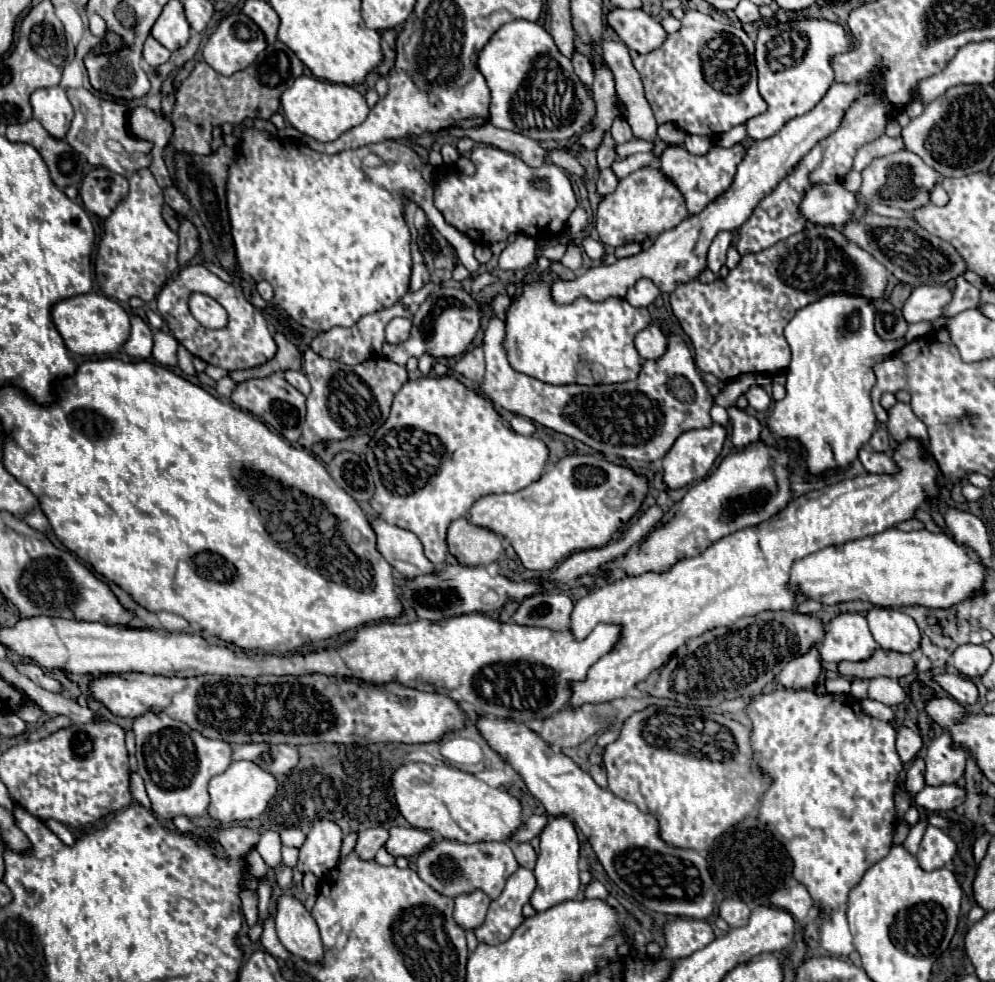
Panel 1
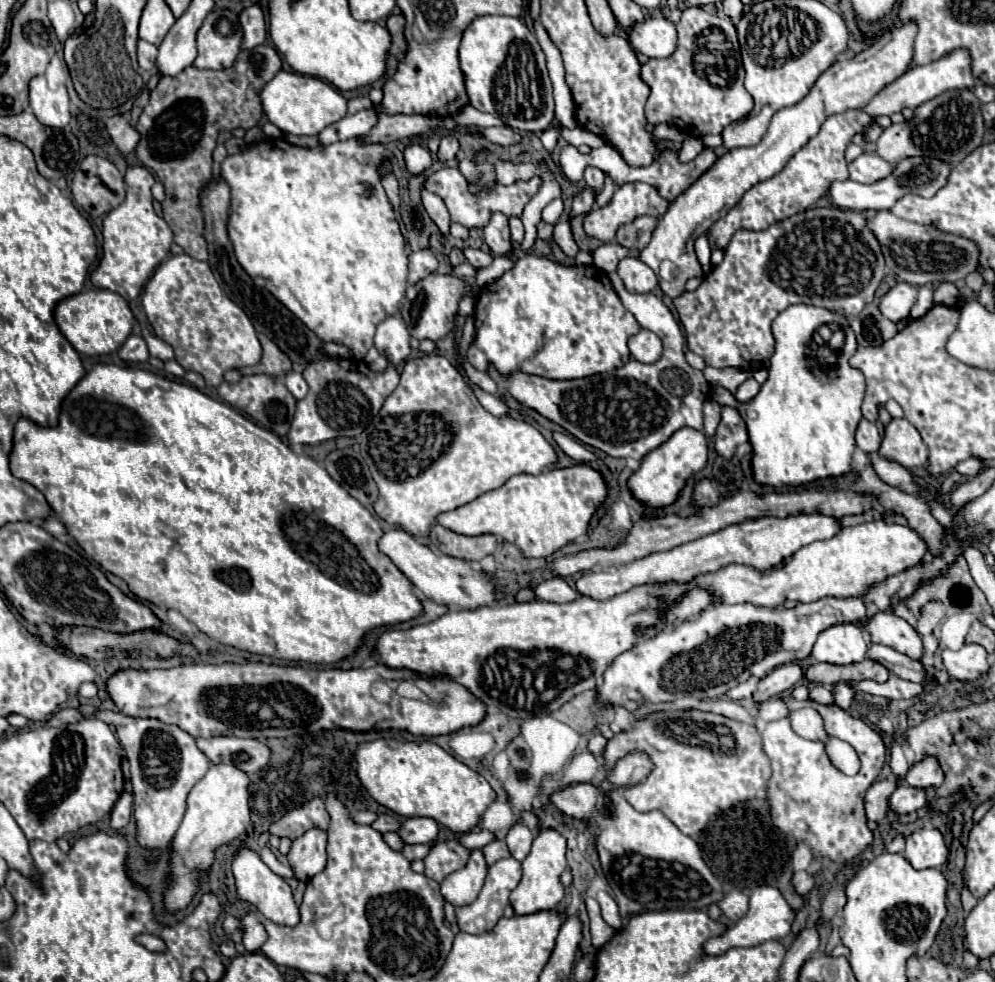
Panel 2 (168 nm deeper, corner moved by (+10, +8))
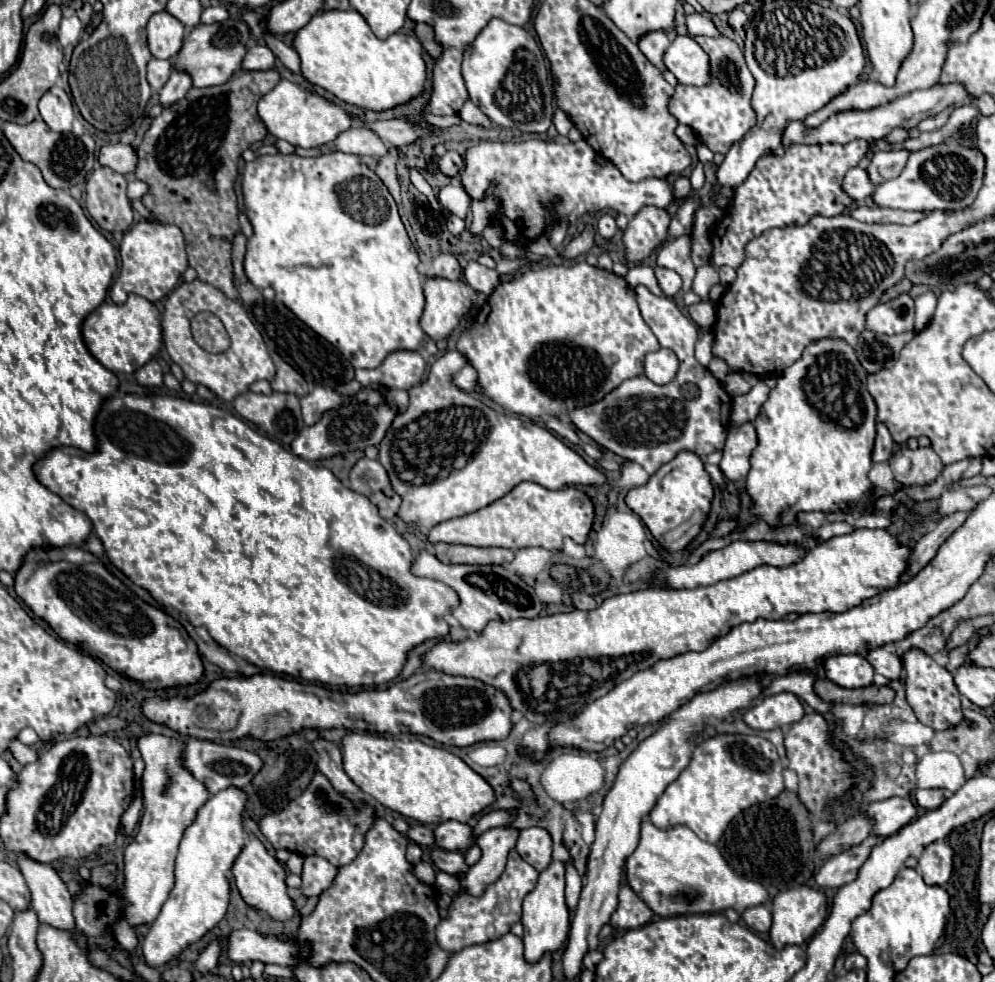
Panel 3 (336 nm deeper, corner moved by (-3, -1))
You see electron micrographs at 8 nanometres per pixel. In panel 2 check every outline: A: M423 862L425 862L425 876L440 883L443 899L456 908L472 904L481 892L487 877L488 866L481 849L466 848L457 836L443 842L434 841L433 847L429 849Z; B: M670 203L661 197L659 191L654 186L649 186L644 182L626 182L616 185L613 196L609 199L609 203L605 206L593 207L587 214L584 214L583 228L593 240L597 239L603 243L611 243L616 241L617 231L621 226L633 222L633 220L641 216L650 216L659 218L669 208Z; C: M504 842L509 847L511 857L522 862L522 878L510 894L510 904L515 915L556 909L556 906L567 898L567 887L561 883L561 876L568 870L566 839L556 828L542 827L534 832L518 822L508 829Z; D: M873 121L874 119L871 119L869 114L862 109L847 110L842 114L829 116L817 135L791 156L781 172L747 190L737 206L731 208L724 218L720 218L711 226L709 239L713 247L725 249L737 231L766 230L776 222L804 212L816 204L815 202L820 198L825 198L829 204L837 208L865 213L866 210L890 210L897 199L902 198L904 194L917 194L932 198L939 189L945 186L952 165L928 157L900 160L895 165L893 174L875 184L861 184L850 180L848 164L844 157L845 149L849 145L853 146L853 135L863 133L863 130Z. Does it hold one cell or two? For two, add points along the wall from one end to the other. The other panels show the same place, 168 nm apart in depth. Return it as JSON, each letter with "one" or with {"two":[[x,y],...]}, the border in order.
{"A":{"two":[[472,850],[466,864],[450,873],[440,883]]},"B":"one","C":{"two":[[535,832],[530,849],[522,861]]},"D":{"two":[[848,179],[832,181],[826,189],[824,197]]}}

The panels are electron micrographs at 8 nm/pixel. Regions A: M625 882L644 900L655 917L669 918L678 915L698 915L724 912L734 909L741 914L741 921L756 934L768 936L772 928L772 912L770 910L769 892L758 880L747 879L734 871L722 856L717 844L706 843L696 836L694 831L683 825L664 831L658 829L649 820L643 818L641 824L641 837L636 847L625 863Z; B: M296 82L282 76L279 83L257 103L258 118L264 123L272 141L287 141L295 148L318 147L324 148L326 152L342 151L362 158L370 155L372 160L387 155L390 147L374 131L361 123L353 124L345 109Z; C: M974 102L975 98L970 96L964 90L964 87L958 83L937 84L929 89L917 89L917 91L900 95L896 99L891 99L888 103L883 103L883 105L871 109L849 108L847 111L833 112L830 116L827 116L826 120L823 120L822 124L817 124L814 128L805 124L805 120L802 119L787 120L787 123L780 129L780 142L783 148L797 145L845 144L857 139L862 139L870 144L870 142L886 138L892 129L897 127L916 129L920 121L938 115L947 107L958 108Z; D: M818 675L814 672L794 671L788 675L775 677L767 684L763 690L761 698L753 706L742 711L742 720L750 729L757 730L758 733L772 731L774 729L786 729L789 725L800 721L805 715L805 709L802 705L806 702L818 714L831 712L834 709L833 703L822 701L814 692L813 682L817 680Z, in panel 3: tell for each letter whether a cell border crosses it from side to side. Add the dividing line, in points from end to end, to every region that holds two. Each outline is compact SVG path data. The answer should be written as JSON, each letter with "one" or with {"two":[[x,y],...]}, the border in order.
{"A":{"two":[[769,905],[758,904],[747,908],[741,914]]},"B":{"two":[[353,124],[340,132],[324,147]]},"C":"one","D":{"two":[[762,696],[787,691],[795,694],[802,702]]}}

